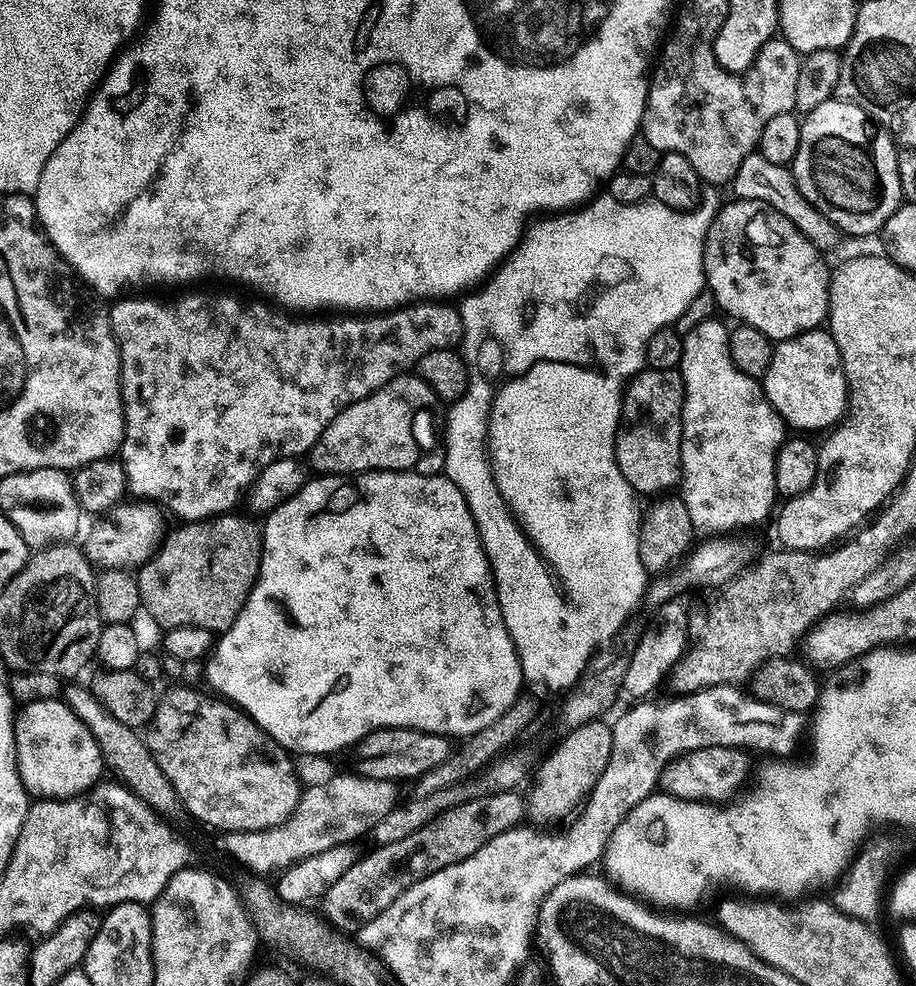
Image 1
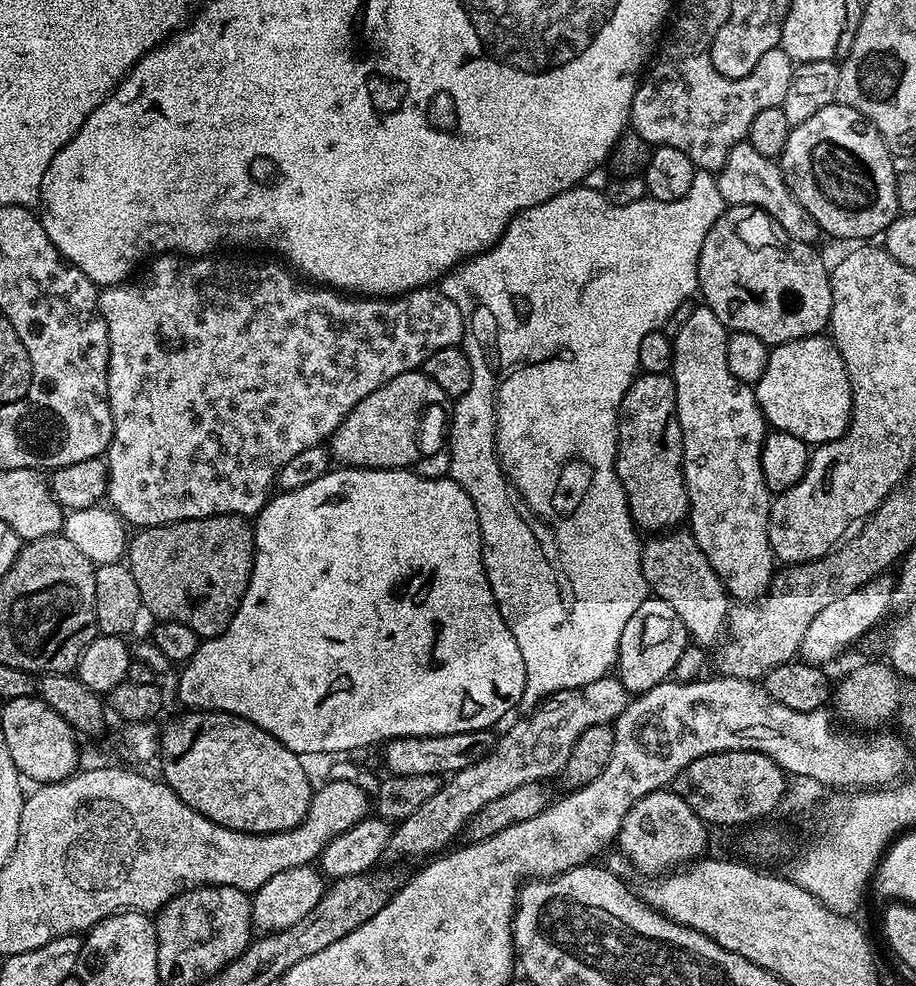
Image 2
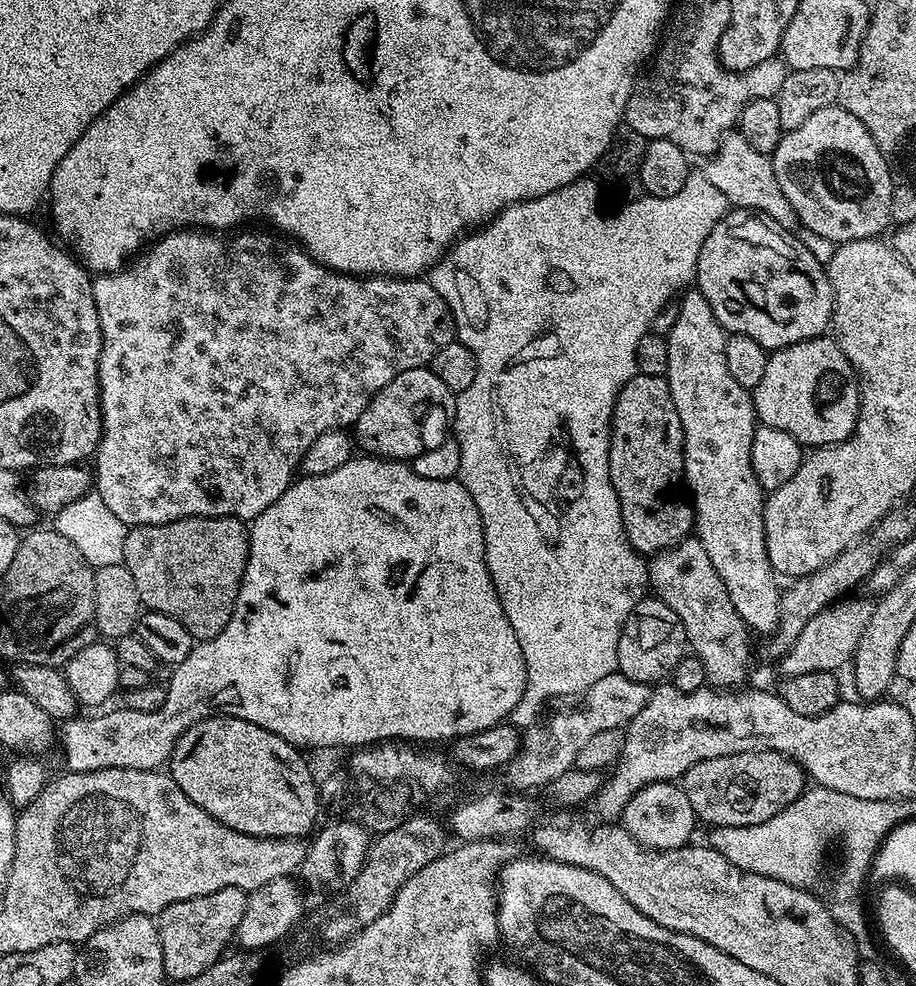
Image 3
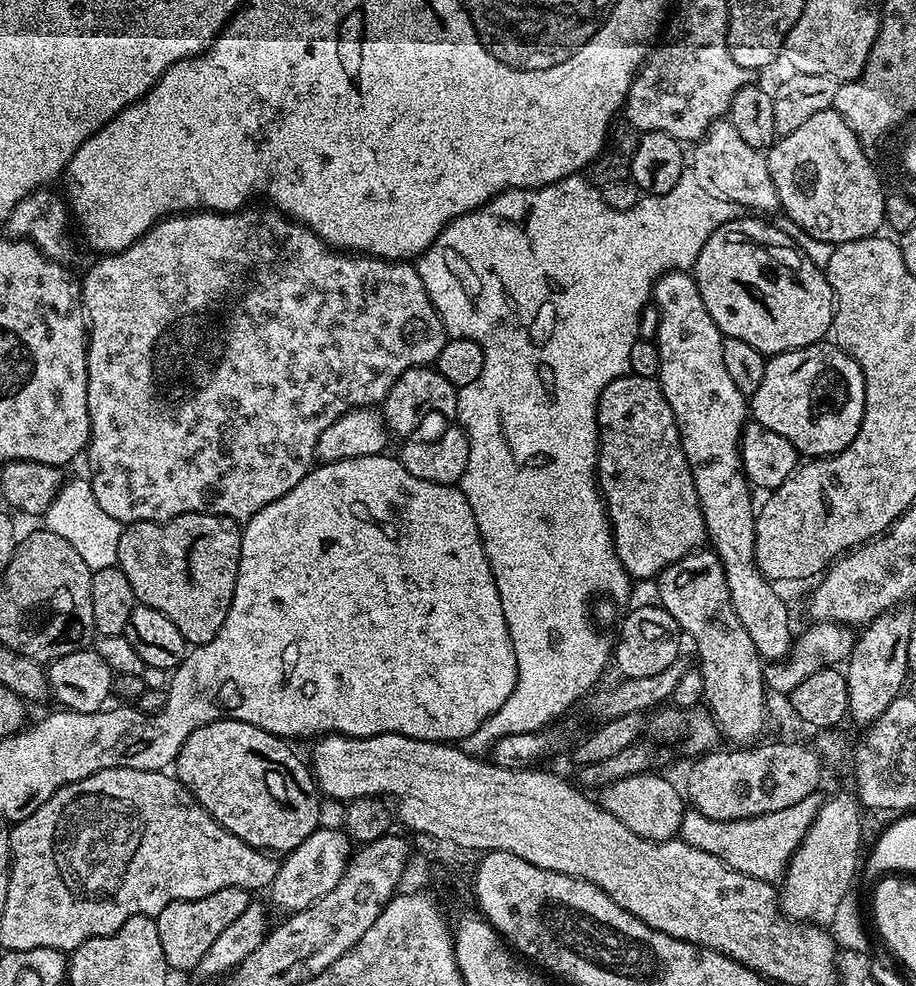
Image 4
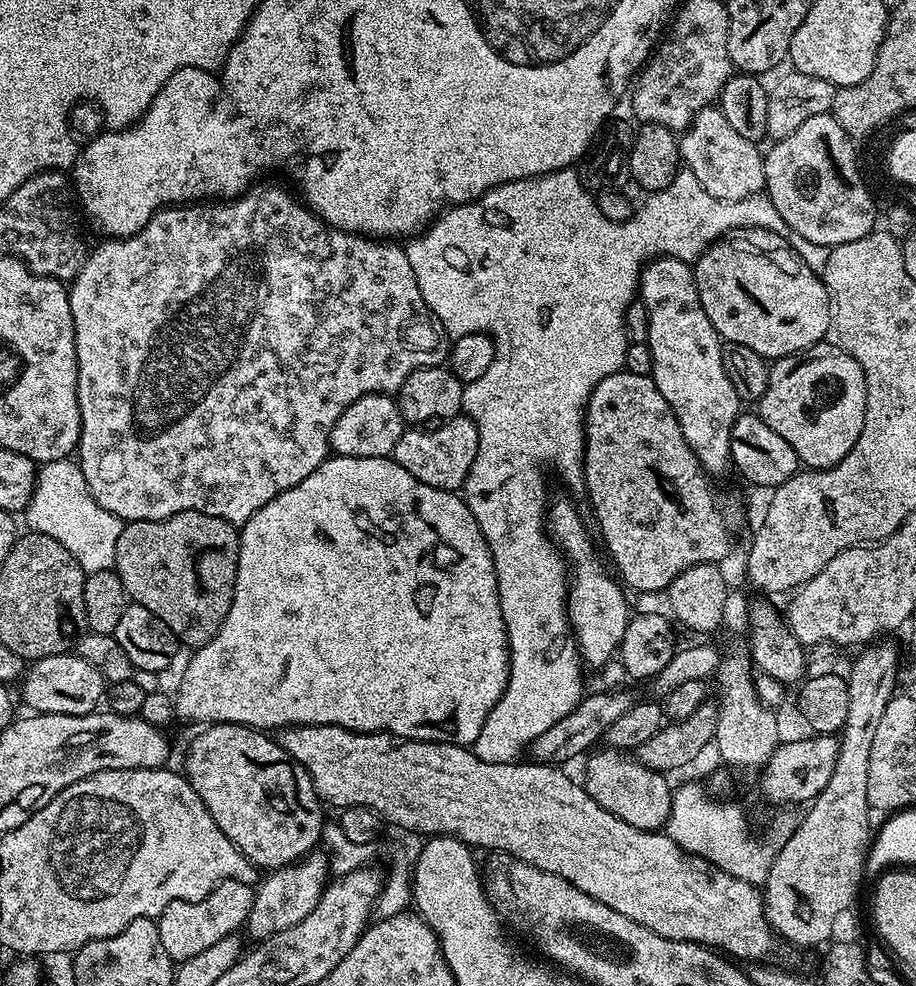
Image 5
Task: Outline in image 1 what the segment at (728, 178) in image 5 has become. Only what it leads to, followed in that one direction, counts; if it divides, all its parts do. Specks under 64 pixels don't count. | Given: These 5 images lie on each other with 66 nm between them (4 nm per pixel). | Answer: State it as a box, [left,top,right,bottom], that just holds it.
[730,154,842,250]

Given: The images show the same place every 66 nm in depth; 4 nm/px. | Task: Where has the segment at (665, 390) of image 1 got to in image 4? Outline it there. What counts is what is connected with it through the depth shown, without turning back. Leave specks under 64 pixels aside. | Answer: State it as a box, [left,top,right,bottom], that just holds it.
[596,374,706,581]

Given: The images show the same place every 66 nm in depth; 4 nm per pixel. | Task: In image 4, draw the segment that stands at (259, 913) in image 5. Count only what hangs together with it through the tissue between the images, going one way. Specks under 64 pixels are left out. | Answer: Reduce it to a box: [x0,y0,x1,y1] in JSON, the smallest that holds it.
[270,826,354,914]

